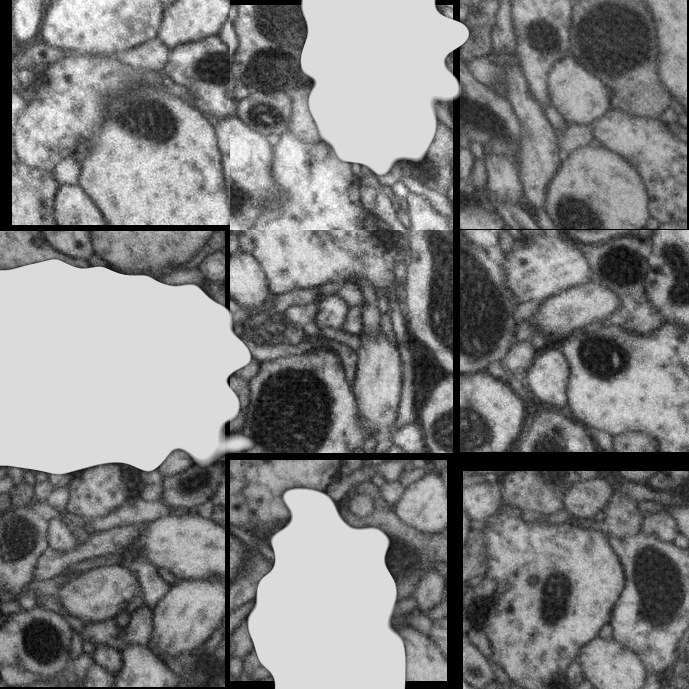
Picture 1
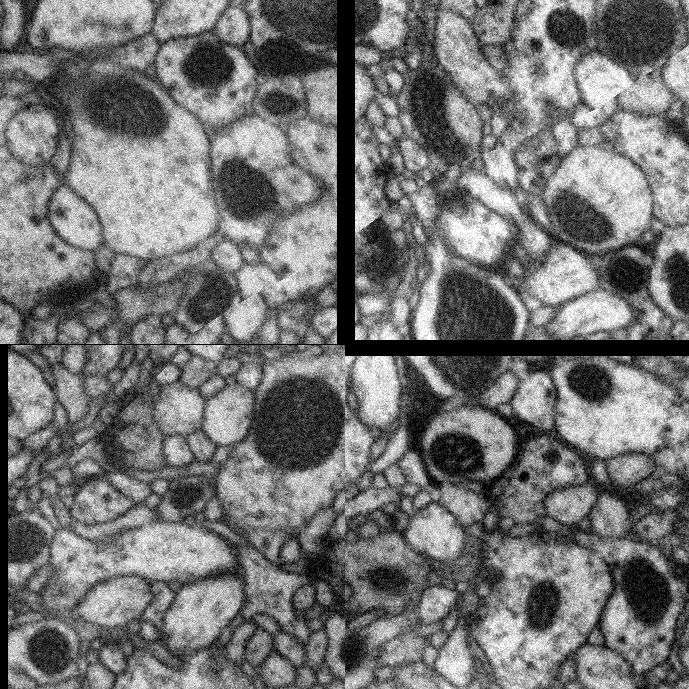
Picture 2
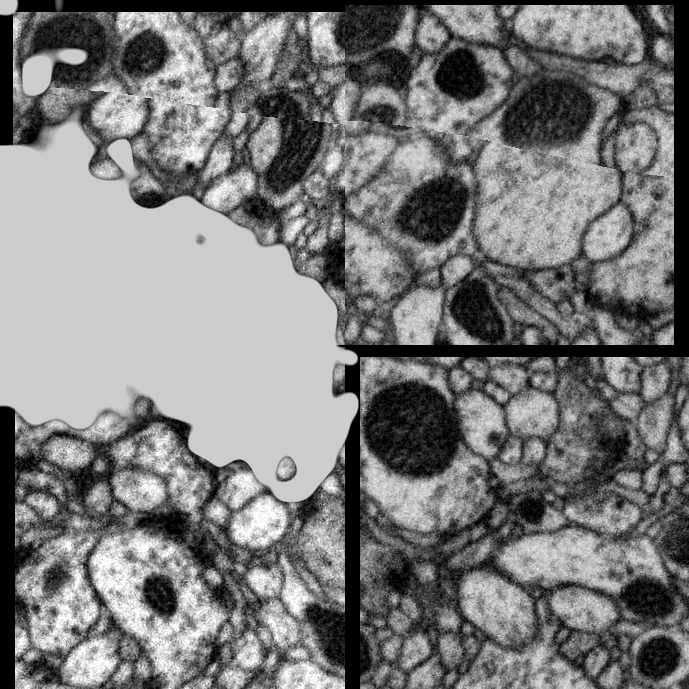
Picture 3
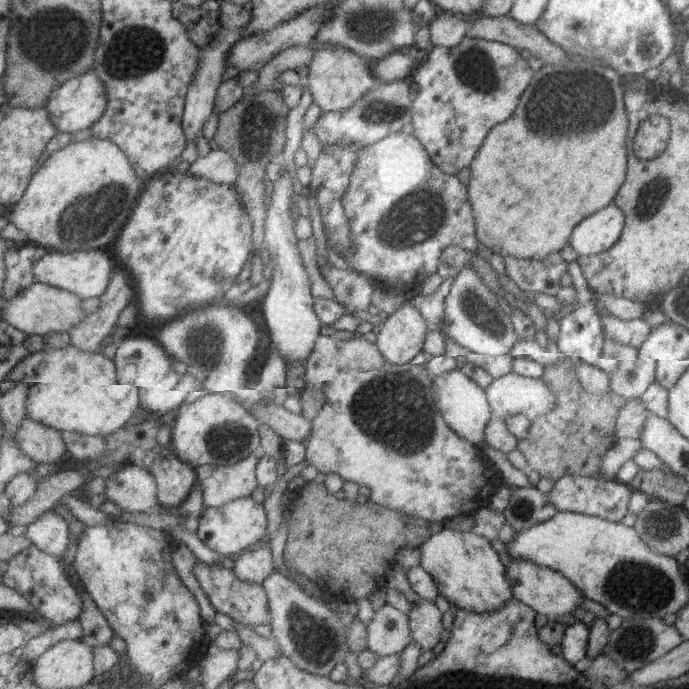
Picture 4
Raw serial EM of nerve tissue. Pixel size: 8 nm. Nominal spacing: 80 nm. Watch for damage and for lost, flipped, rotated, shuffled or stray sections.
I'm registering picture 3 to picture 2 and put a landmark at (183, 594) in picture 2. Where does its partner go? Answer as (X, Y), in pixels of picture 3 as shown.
(528, 602)

